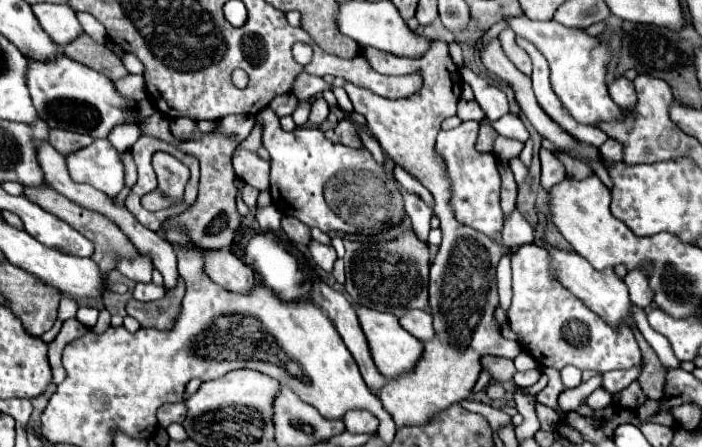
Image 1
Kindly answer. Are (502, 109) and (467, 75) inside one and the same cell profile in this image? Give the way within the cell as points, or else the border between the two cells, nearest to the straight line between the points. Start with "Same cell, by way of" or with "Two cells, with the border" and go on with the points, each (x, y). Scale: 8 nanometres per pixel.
Same cell, by way of (477, 89)

